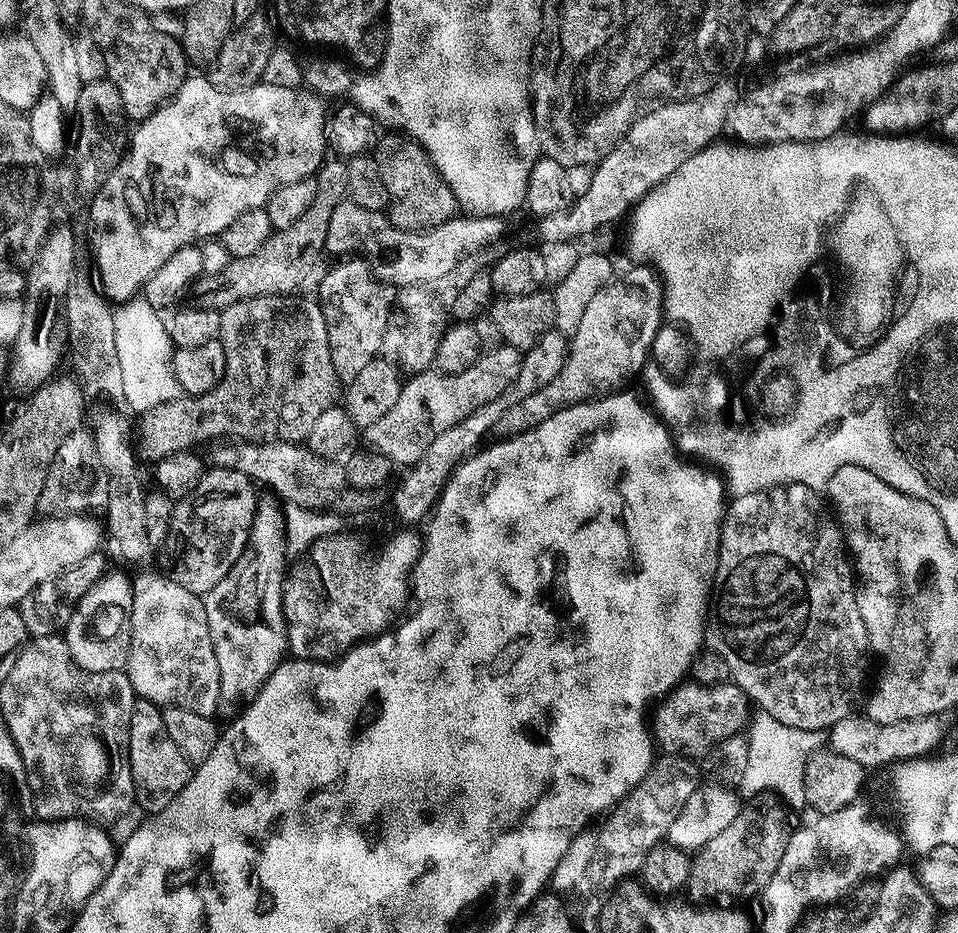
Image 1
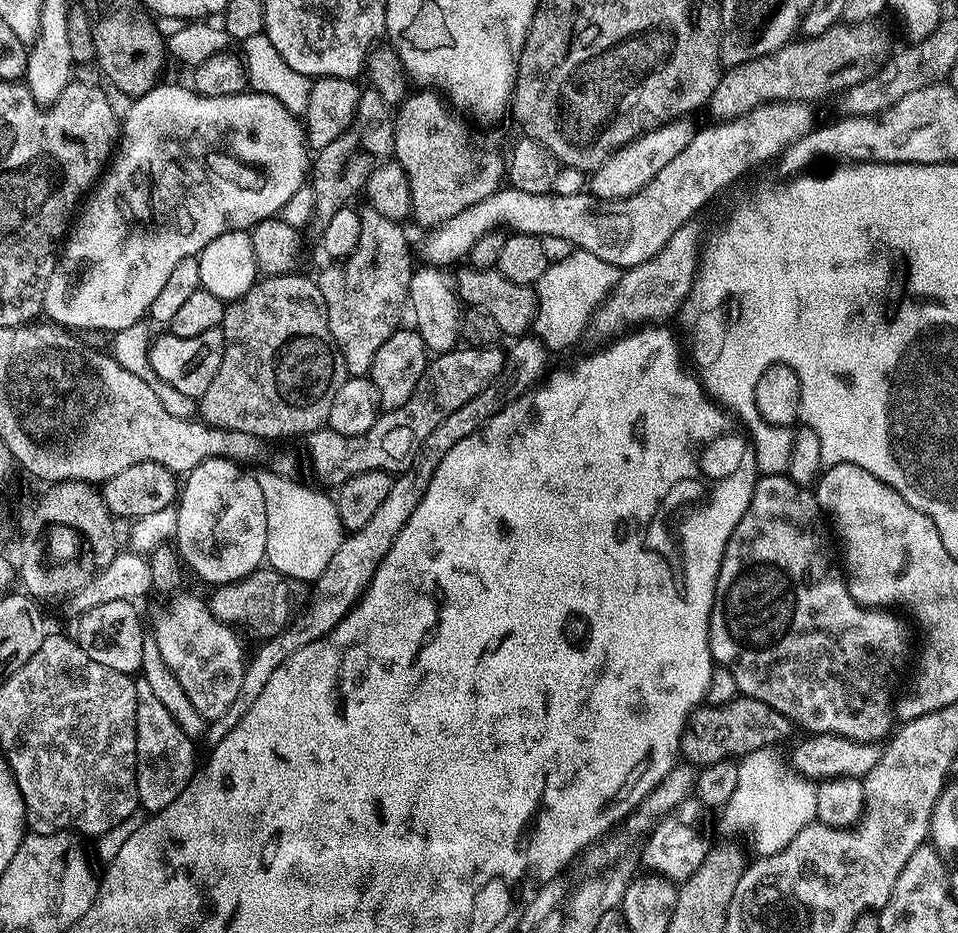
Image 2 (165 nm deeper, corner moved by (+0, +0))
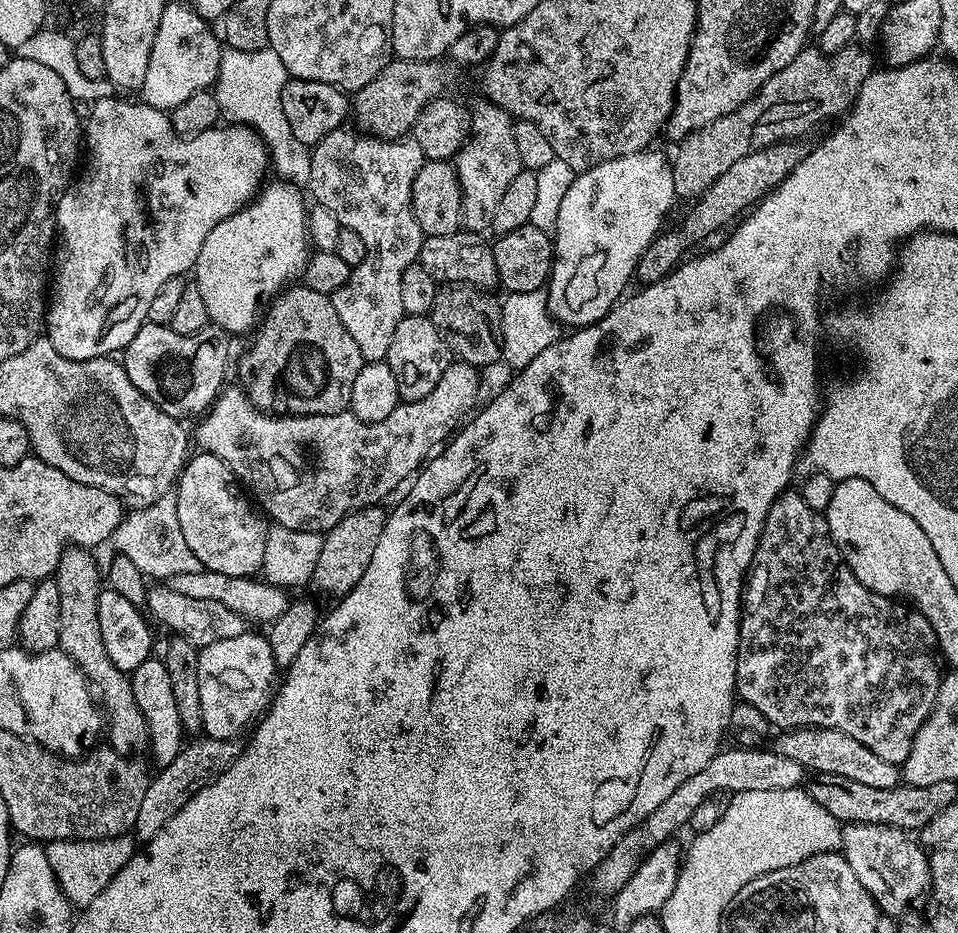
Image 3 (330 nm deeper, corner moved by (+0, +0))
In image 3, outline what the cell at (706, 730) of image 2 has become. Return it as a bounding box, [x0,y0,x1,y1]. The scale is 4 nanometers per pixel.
[774,728,902,788]

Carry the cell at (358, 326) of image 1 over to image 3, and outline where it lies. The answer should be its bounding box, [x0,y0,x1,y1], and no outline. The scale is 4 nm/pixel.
[306,126,426,364]

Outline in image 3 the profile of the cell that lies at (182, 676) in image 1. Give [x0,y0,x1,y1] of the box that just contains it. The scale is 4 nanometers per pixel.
[198,634,278,740]

